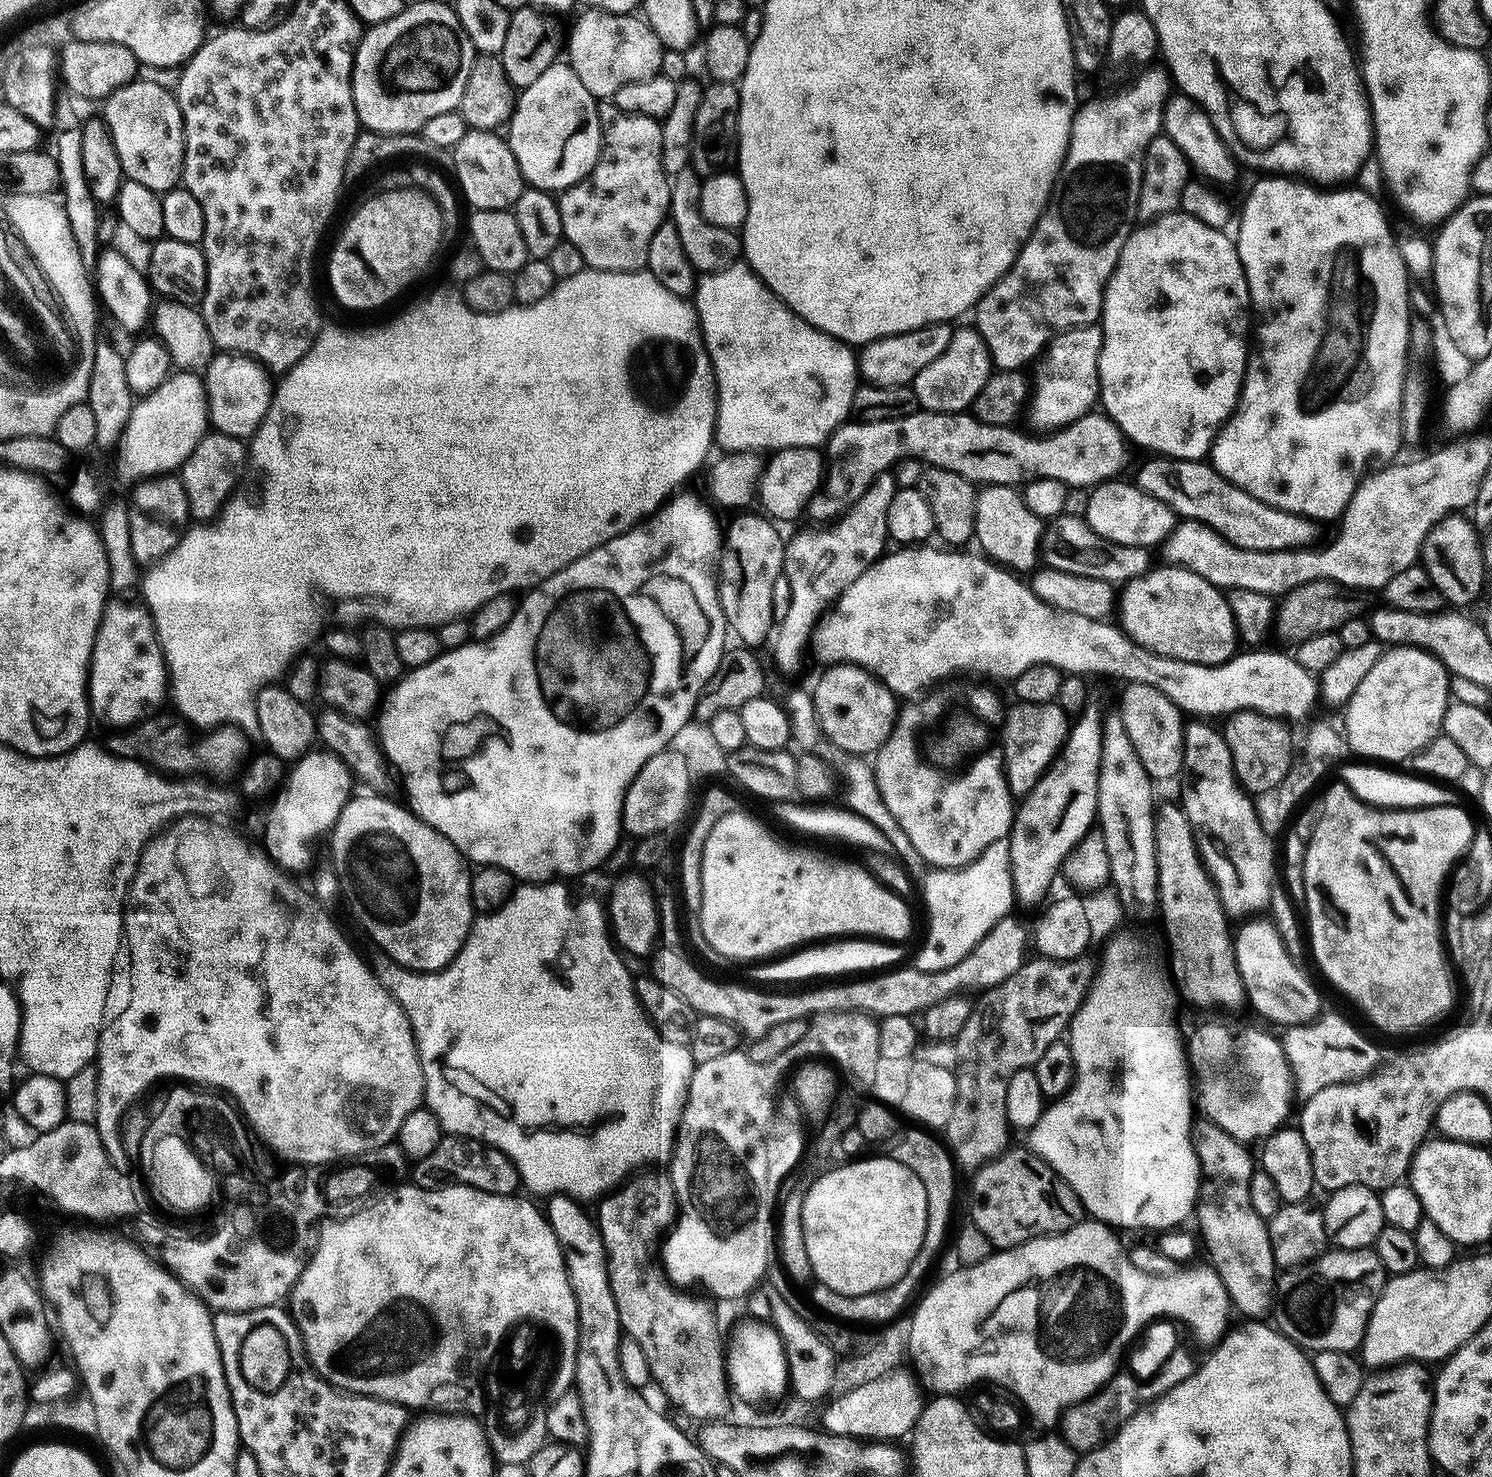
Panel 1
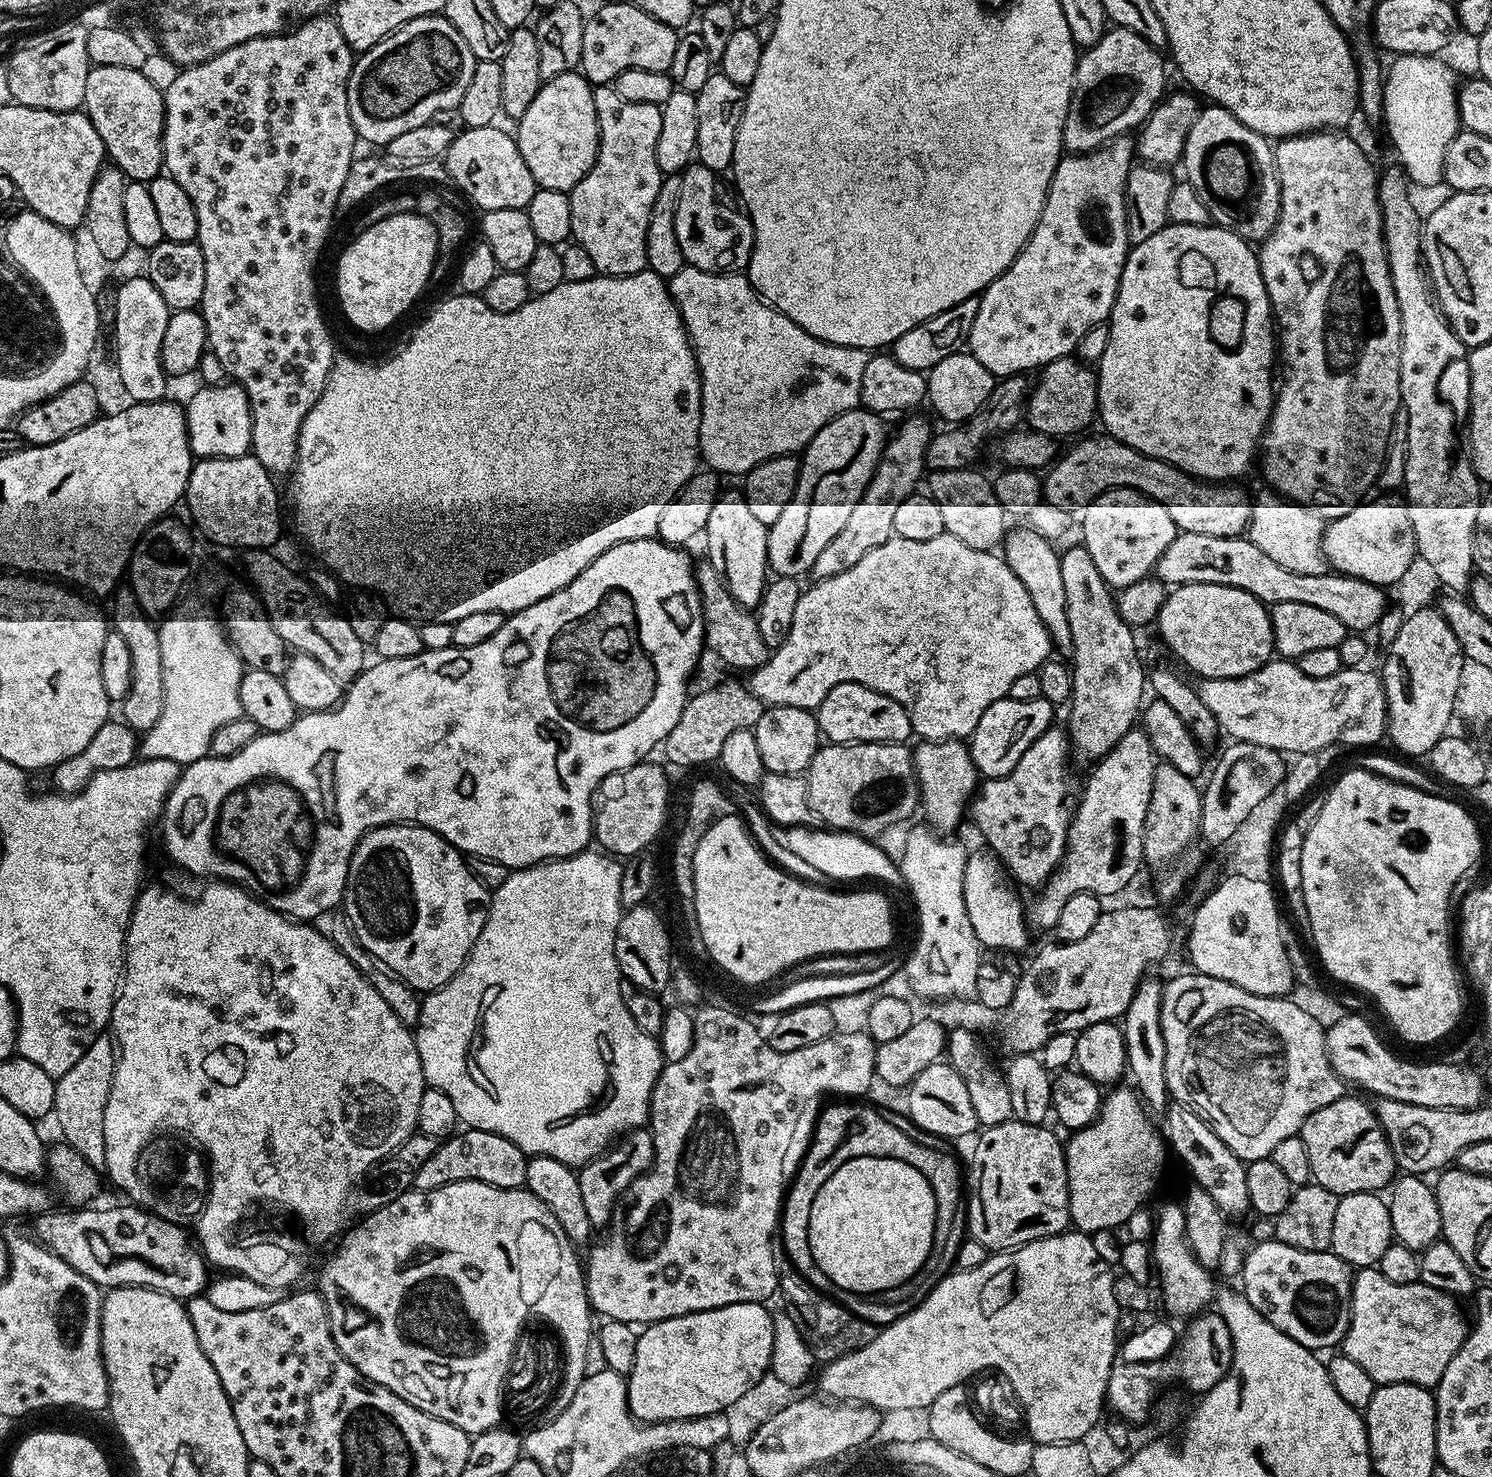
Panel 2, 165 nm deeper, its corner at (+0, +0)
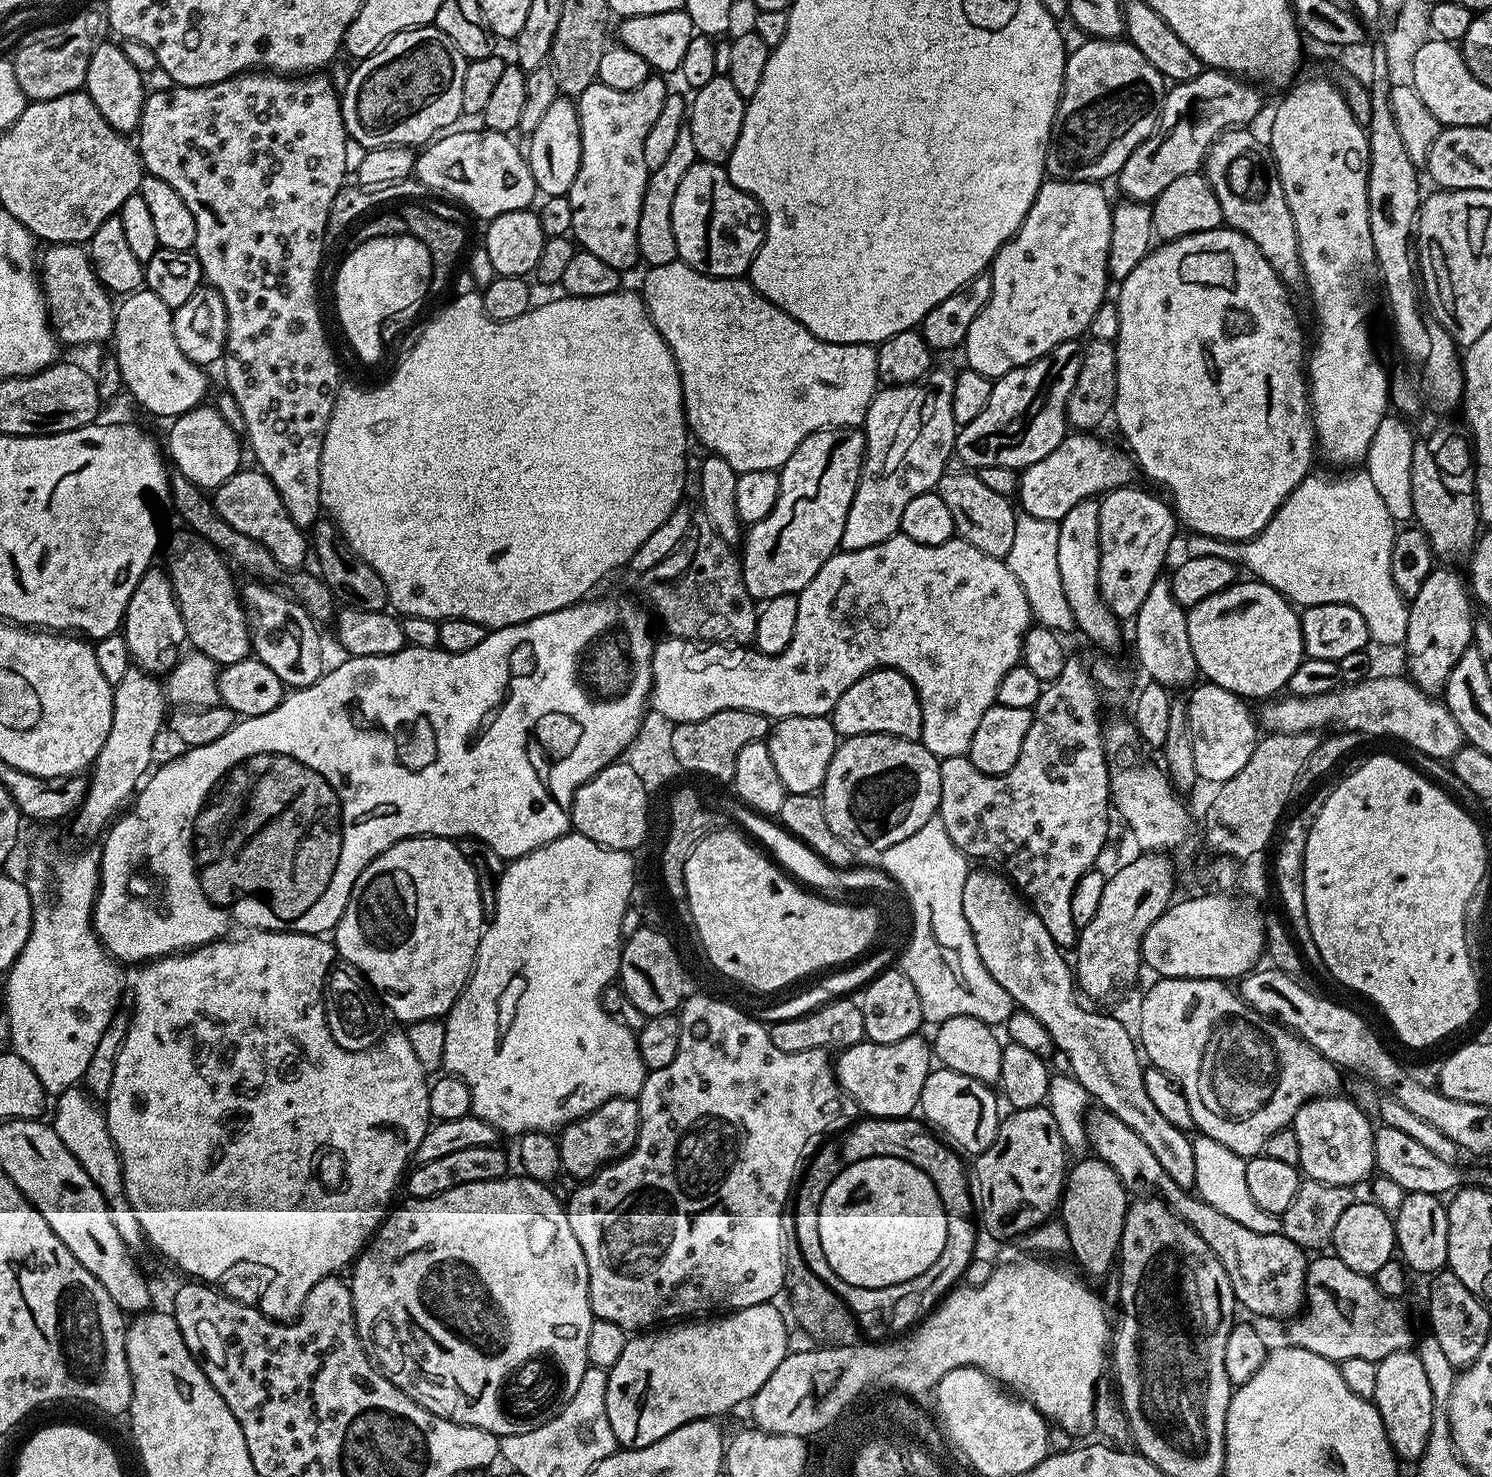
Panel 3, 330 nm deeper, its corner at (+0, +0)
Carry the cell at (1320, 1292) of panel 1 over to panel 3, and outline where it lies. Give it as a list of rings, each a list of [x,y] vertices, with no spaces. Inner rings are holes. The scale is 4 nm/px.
[[[1096,1106],[1084,1117],[1084,1134],[1087,1145],[1093,1148],[1095,1155],[1109,1164],[1118,1174],[1124,1191],[1136,1198],[1159,1198],[1168,1205],[1174,1215],[1186,1221],[1210,1246],[1210,1250],[1222,1262],[1222,1270],[1226,1270],[1226,1278],[1230,1278],[1230,1286],[1236,1295],[1237,1305],[1256,1316],[1288,1316],[1291,1317],[1303,1305],[1304,1283],[1308,1277],[1310,1263],[1305,1249],[1299,1248],[1290,1238],[1280,1232],[1274,1234],[1254,1234],[1254,1230],[1246,1230],[1234,1218],[1226,1218],[1226,1214],[1218,1214],[1199,1195],[1189,1189],[1178,1186],[1166,1170],[1162,1170],[1162,1162],[1154,1158],[1154,1153],[1146,1147],[1146,1142],[1122,1122],[1122,1118],[1114,1118],[1106,1109]]]

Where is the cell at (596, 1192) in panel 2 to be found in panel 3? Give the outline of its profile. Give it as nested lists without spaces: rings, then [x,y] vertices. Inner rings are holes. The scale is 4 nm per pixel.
[[[616,1096],[598,1108],[559,1129],[560,1166],[565,1173],[583,1182],[596,1175],[606,1164],[619,1160],[636,1145],[640,1125],[640,1105],[635,1099]]]

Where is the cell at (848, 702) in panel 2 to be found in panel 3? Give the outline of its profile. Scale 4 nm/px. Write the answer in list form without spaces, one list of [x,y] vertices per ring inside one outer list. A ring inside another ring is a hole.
[[[878,668],[866,674],[838,698],[830,719],[840,738],[854,735],[894,735],[908,740],[920,740],[922,734],[922,706],[912,683],[892,668]]]

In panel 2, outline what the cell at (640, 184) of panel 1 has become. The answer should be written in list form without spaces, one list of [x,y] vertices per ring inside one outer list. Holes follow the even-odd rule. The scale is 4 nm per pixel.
[[[600,86],[594,91],[594,110],[600,127],[600,148],[596,152],[596,161],[592,168],[570,193],[571,239],[590,254],[597,273],[602,276],[633,276],[645,271],[646,230],[650,226],[650,214],[658,198],[662,173],[658,166],[656,147],[658,134],[662,131],[660,105],[650,102],[629,102],[621,98],[618,90],[611,86]]]

